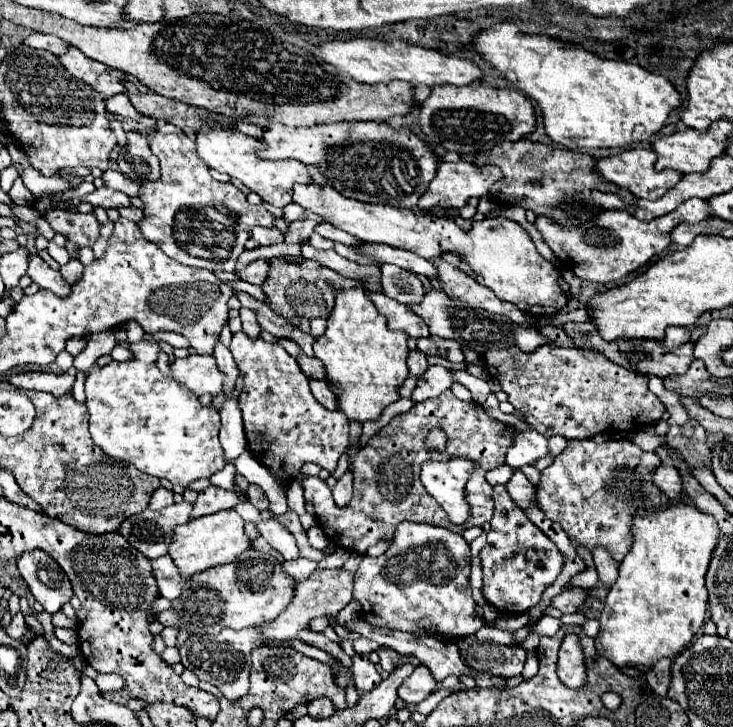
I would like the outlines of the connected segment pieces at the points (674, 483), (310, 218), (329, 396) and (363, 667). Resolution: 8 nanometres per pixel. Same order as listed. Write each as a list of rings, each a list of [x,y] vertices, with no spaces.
[[[660,463],[658,469],[654,471],[654,485],[666,493],[668,499],[676,499],[682,493],[682,477],[676,467]]]
[[[306,211],[306,217],[304,217],[304,219],[294,221],[294,223],[288,227],[288,231],[284,233],[284,241],[286,241],[286,243],[304,243],[304,241],[308,241],[310,233],[314,231],[314,227],[316,227],[318,223],[324,223],[324,221],[326,221],[324,217],[318,217],[316,213]]]
[[[312,379],[310,381],[310,389],[312,389],[312,395],[316,397],[316,401],[326,407],[328,411],[338,411],[338,401],[334,401],[334,393],[332,389],[326,385],[326,381],[316,381]]]
[[[354,655],[352,657],[352,673],[354,673],[354,681],[356,681],[356,689],[360,693],[368,693],[370,689],[374,689],[382,677],[380,673],[376,671],[374,663],[368,659],[368,655]]]

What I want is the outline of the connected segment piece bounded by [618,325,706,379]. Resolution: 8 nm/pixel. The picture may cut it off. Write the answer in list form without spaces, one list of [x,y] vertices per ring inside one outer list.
[[[706,325],[694,327],[690,331],[690,343],[680,345],[674,353],[662,353],[662,343],[644,341],[644,339],[618,341],[618,347],[630,359],[630,365],[634,365],[640,373],[650,373],[664,379],[674,373],[676,375],[686,373],[686,369],[690,367],[690,361],[694,361],[694,357],[690,355],[690,349],[704,333],[706,333]]]

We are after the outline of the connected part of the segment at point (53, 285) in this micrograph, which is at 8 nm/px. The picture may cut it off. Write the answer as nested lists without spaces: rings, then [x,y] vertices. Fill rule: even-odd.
[[[38,255],[30,257],[30,265],[28,265],[28,275],[32,277],[34,283],[38,283],[42,289],[52,291],[58,297],[66,297],[70,295],[70,285],[62,279],[62,275],[54,269],[48,267],[46,261],[42,261]]]

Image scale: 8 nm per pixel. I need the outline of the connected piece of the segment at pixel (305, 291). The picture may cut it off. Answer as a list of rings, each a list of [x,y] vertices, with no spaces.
[[[274,257],[268,263],[270,263],[268,277],[260,287],[268,299],[270,309],[312,337],[320,337],[324,333],[326,321],[332,313],[330,309],[334,309],[334,295],[338,291],[346,291],[354,285],[360,285],[352,279],[334,273],[324,265],[318,265],[318,261],[300,259],[298,263],[294,263],[288,261],[286,257]]]

